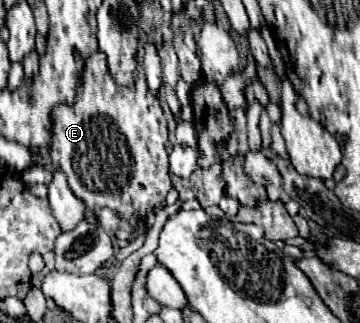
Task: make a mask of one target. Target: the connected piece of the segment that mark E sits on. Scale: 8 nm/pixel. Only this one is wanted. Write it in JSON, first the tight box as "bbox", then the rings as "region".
{"bbox":[49,51,173,231],"region":[[[103,51],[85,61],[75,103],[53,107],[49,159],[67,175],[71,191],[89,209],[107,207],[131,225],[131,231],[141,231],[149,229],[149,209],[165,201],[173,185],[165,149],[167,119],[159,99],[147,87],[141,53],[135,63],[133,85],[121,87],[115,83]]]}

